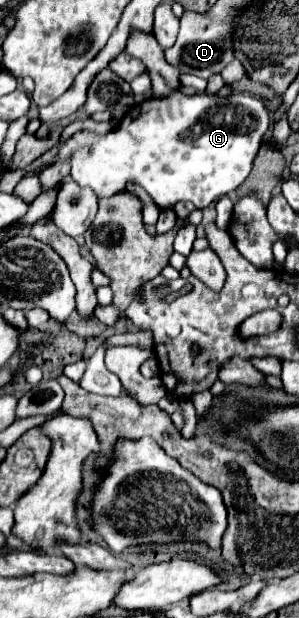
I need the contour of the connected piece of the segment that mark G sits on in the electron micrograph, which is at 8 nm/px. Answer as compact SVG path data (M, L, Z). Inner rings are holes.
M176 92L166 98L144 100L140 102L140 106L136 104L124 116L124 120L104 136L88 130L72 134L56 148L56 152L46 162L36 168L34 174L40 174L44 168L56 162L68 162L70 178L78 186L92 188L98 200L126 192L128 184L136 184L142 186L158 206L170 206L186 200L202 210L218 200L218 196L236 190L246 180L266 130L268 112L260 100L248 94L230 94L220 100L218 96L184 96Z

